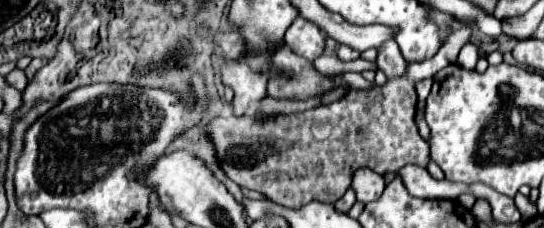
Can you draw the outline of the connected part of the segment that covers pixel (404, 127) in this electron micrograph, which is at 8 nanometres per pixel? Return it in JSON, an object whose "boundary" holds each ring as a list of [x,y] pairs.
{"boundary":[[[471,28],[453,32],[453,36],[447,38],[445,46],[433,58],[423,62],[407,62],[405,76],[389,78],[385,86],[373,86],[367,90],[349,90],[345,98],[333,104],[311,108],[307,112],[297,112],[297,114],[279,114],[263,124],[247,114],[229,118],[217,116],[205,124],[203,132],[213,142],[215,156],[225,176],[235,184],[239,184],[241,188],[261,192],[267,200],[293,210],[299,210],[313,200],[335,204],[351,184],[351,170],[367,166],[377,174],[387,174],[387,172],[395,174],[395,170],[401,170],[407,164],[417,164],[423,168],[427,166],[429,144],[419,136],[419,130],[413,120],[417,106],[417,94],[413,94],[415,84],[455,62],[459,50],[469,40],[469,34]]]}

